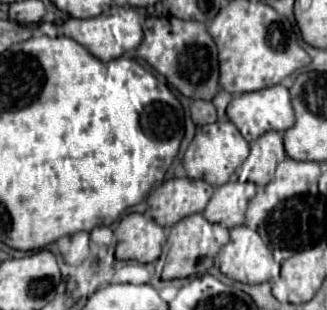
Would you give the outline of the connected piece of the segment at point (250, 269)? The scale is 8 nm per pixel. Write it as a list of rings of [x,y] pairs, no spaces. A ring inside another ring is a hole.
[[[239,225],[231,229],[231,241],[219,251],[217,265],[233,281],[265,283],[271,279],[273,253],[257,231]]]

